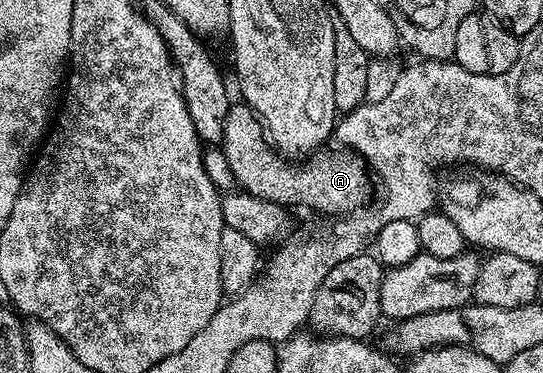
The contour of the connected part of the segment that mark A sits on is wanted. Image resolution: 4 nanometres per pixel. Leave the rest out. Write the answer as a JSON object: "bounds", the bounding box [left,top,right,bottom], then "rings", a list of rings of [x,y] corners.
{"bounds":[219,100,375,216],"rings":[[[241,100],[234,101],[229,107],[219,146],[225,151],[227,164],[231,164],[231,172],[244,193],[266,198],[286,208],[301,205],[321,214],[344,216],[370,205],[372,198],[369,197],[375,194],[365,159],[348,148],[333,151],[322,148],[308,155],[300,164],[286,160],[273,149],[260,118]]]}

